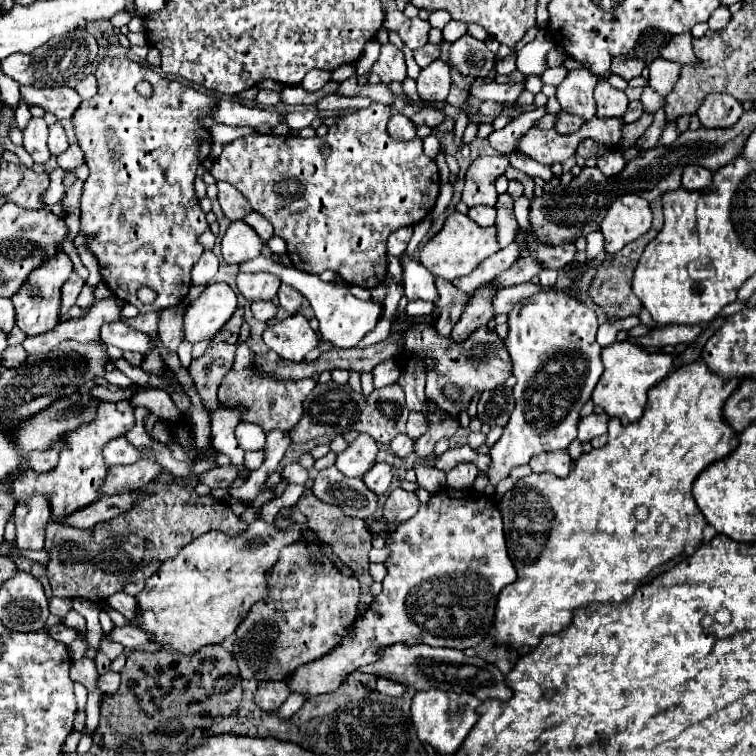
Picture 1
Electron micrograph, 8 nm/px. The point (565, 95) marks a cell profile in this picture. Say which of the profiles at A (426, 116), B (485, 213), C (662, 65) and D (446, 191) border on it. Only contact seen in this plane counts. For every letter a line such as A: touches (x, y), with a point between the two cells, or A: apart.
A: apart
B: apart
C: apart
D: apart

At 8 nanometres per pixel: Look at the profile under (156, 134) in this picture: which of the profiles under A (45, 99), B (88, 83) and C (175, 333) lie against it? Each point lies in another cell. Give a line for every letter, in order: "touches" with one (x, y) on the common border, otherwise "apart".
A: touches (76, 109)
B: touches (96, 86)
C: touches (169, 307)

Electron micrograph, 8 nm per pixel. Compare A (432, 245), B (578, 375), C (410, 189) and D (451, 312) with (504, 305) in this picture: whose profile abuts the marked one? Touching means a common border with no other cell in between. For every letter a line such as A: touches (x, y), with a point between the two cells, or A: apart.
A: apart
B: touches (530, 298)
C: apart
D: apart

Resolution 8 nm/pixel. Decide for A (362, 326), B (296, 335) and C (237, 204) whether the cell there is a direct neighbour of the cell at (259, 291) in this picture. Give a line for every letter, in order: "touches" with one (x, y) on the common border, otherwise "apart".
A: touches (262, 271)
B: apart
C: apart

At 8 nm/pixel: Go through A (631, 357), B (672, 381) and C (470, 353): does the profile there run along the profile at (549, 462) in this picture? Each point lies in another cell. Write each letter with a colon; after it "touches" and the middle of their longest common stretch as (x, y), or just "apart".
A: apart
B: touches (554, 473)
C: apart

